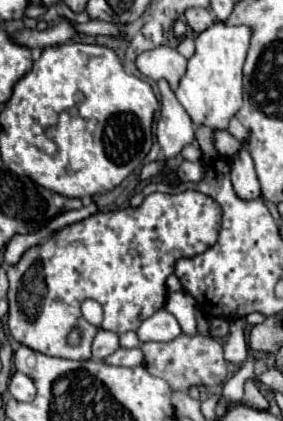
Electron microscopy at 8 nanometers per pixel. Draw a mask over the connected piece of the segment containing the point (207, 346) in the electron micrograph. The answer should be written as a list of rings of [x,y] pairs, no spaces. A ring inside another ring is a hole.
[[[181,333],[179,337],[167,343],[155,343],[155,341],[141,343],[141,351],[143,351],[143,367],[151,375],[167,381],[173,391],[187,391],[191,385],[197,387],[221,385],[227,377],[227,361],[223,359],[223,347],[213,337],[205,337],[205,335],[191,337]]]

